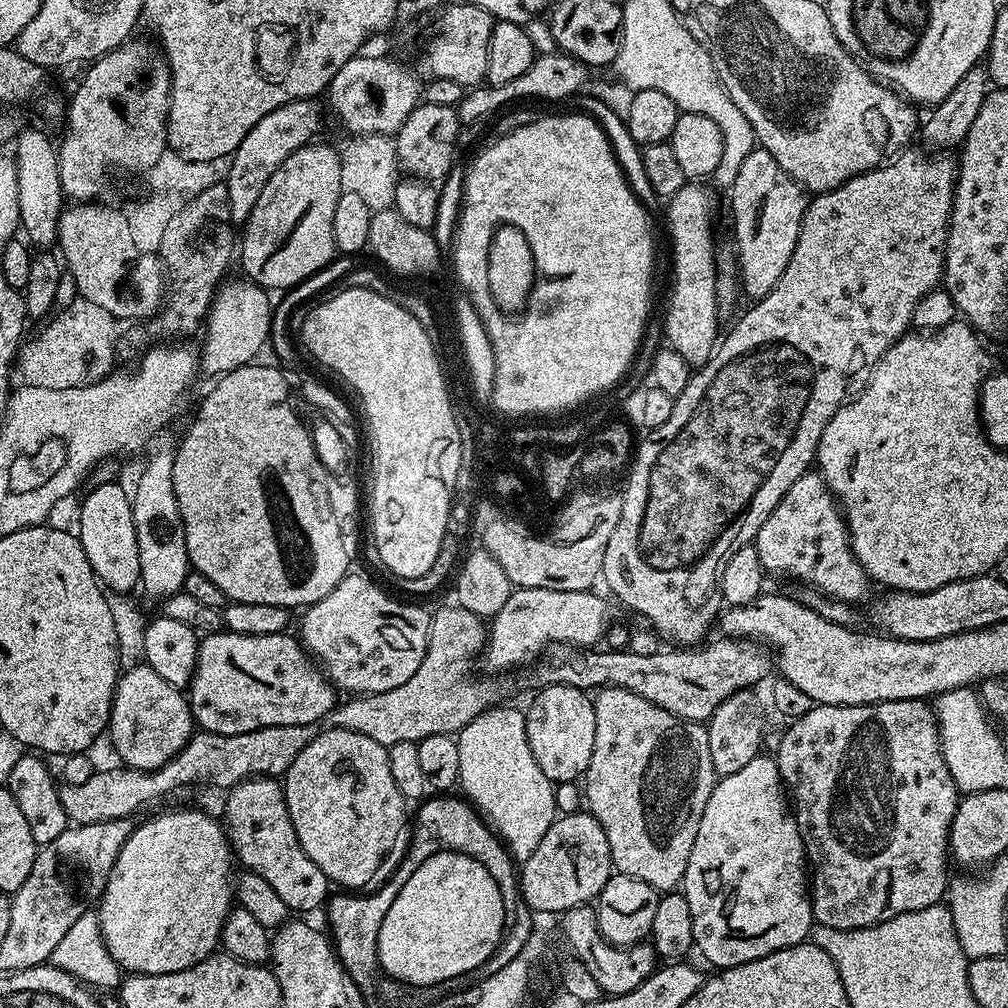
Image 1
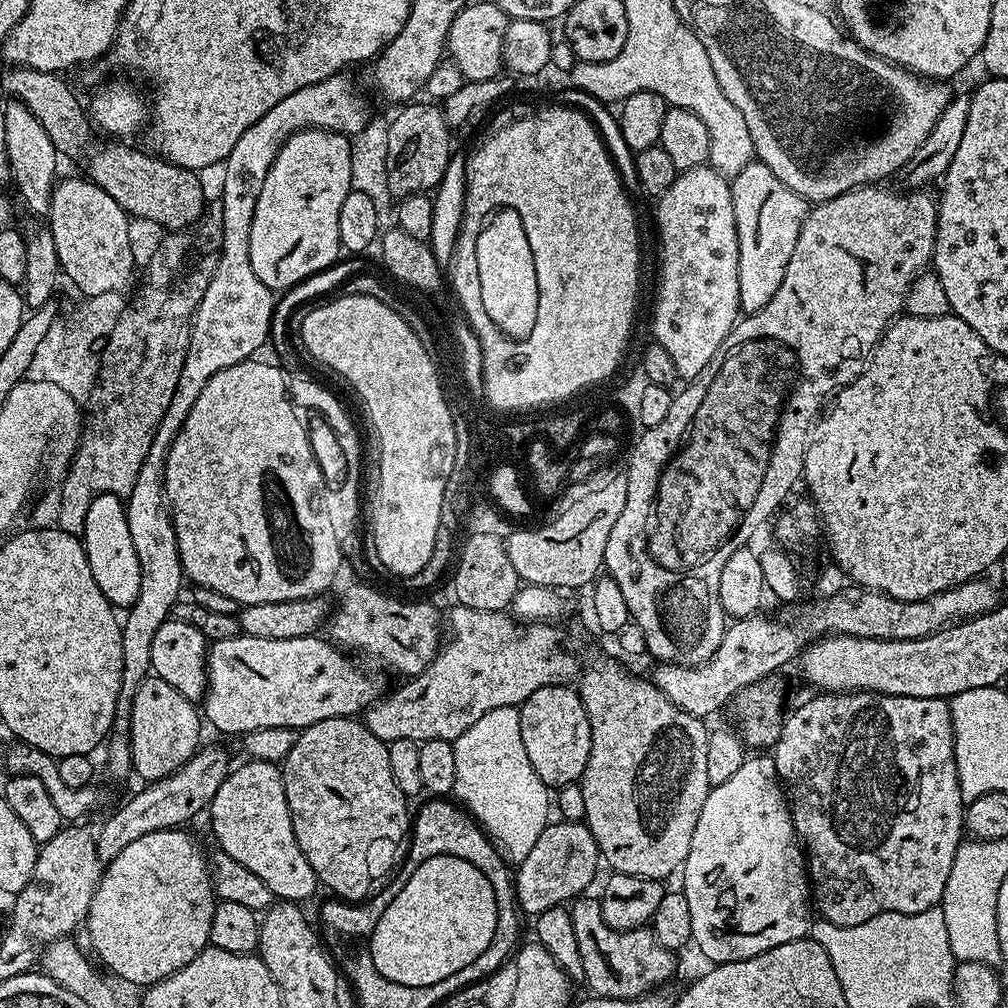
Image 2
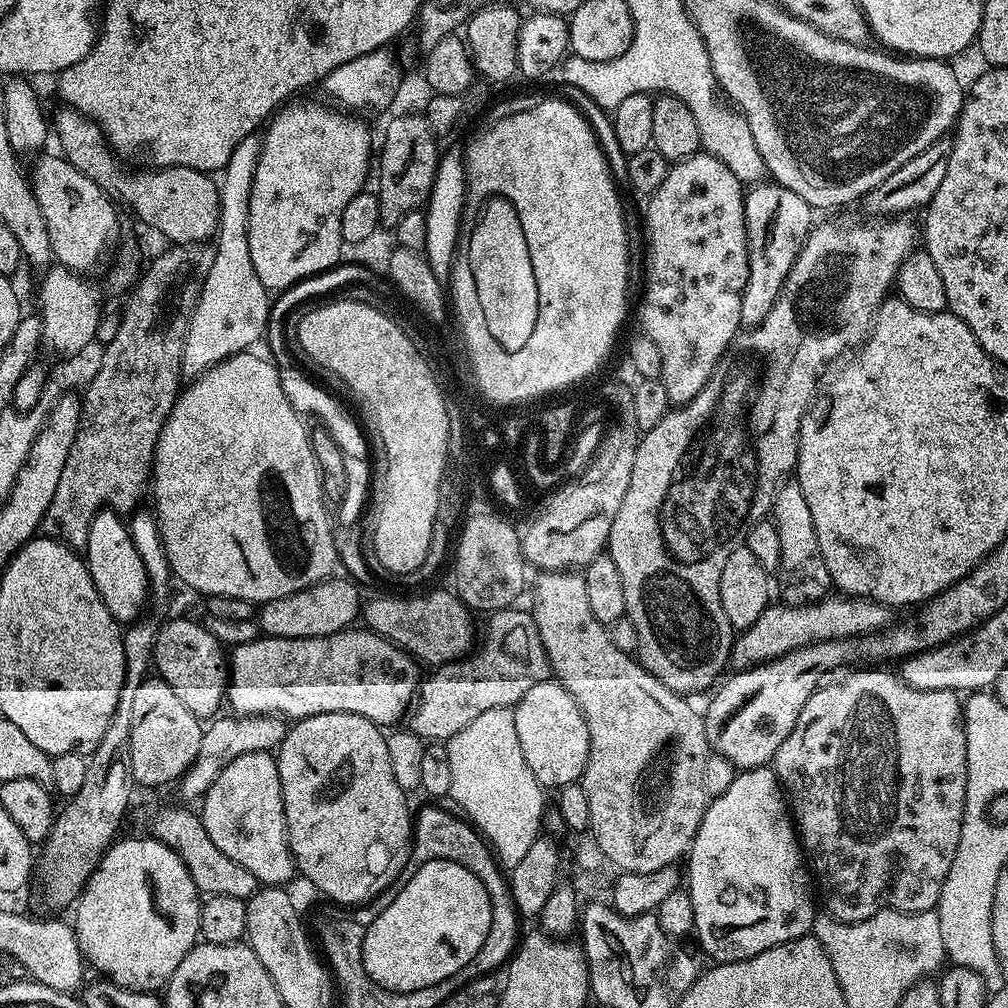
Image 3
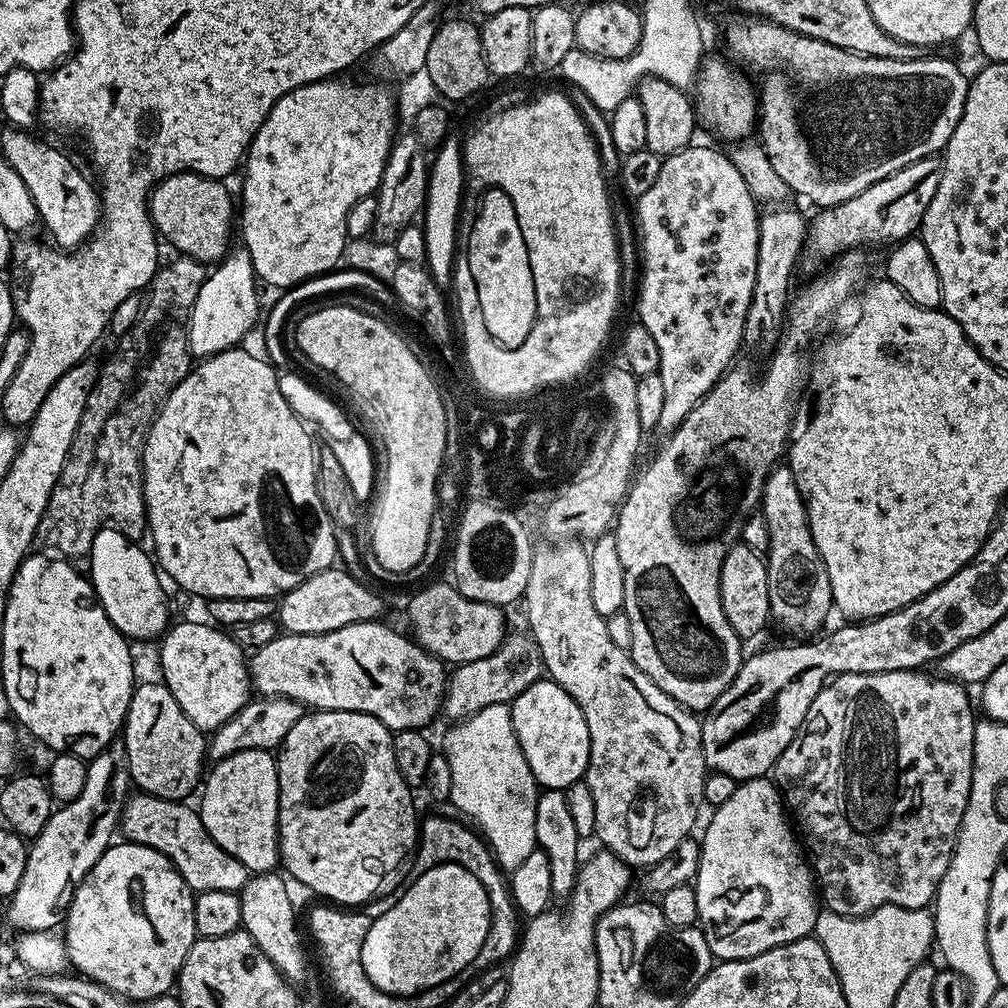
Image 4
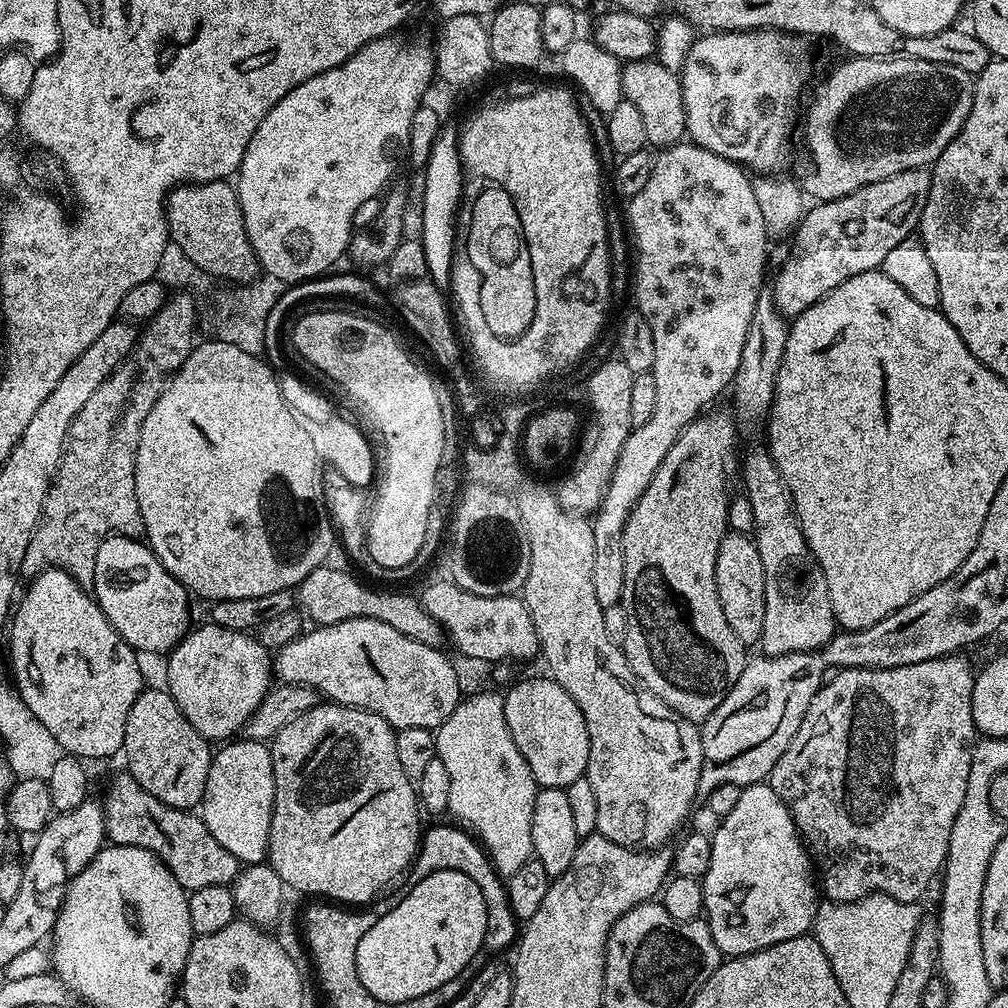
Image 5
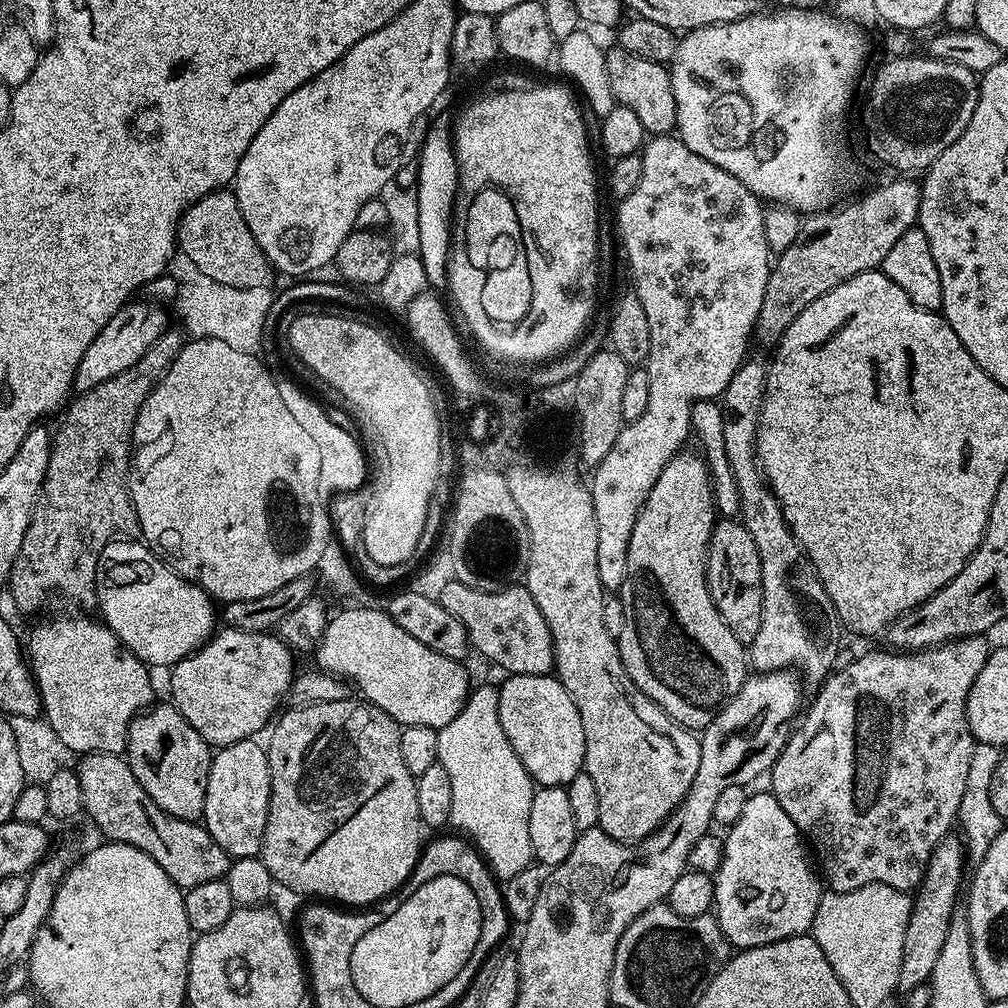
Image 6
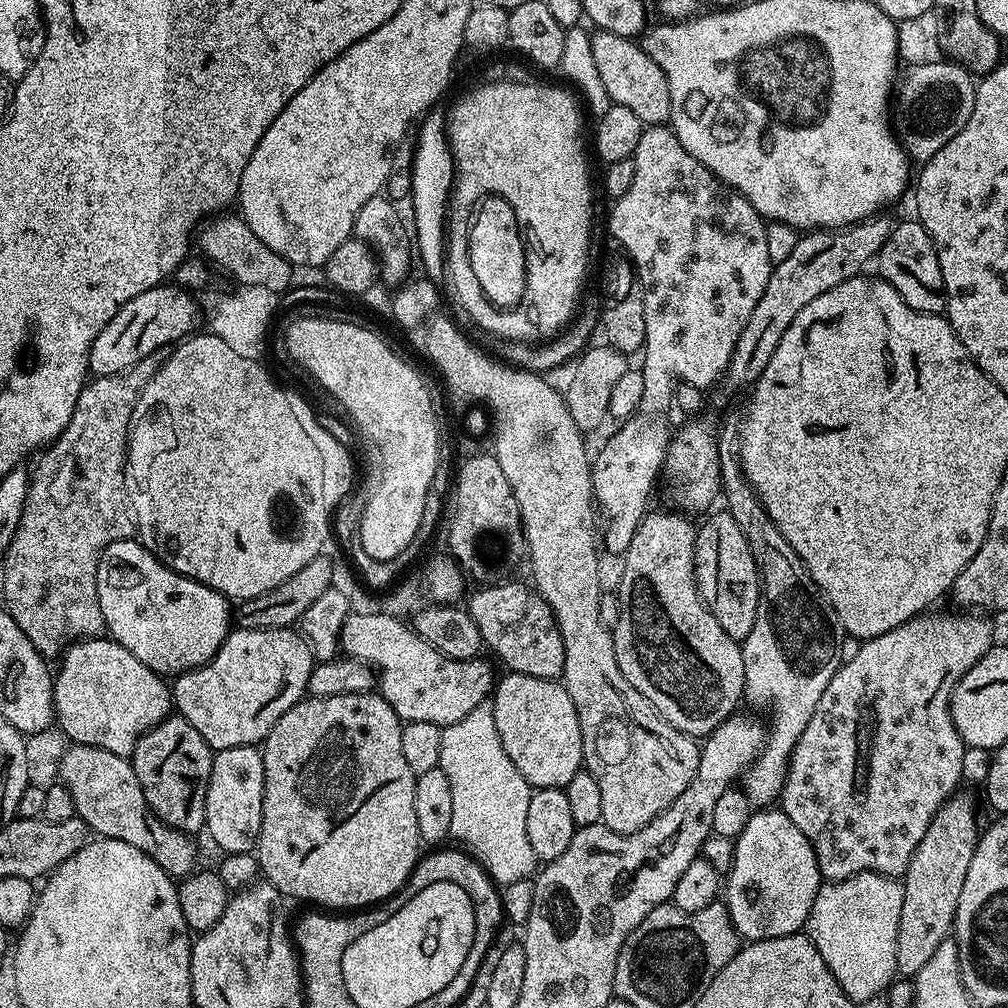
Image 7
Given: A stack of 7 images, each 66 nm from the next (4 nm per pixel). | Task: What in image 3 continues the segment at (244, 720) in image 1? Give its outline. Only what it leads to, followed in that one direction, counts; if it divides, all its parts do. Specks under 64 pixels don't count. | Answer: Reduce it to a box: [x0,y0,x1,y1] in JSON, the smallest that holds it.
[226,630,422,726]

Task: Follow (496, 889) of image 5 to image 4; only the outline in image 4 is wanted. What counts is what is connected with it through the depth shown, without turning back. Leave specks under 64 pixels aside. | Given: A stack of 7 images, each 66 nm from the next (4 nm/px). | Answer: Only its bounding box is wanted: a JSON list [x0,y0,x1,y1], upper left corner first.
[414,816,518,961]

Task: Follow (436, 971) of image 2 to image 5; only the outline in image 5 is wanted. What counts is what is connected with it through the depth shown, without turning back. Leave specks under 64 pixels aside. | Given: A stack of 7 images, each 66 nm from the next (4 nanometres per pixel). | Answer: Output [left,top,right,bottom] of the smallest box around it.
[356,869,486,1006]

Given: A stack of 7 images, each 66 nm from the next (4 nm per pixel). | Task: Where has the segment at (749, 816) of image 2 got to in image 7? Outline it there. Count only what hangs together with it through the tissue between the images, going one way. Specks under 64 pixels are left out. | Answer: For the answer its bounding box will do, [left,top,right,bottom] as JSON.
[722,806,822,942]

